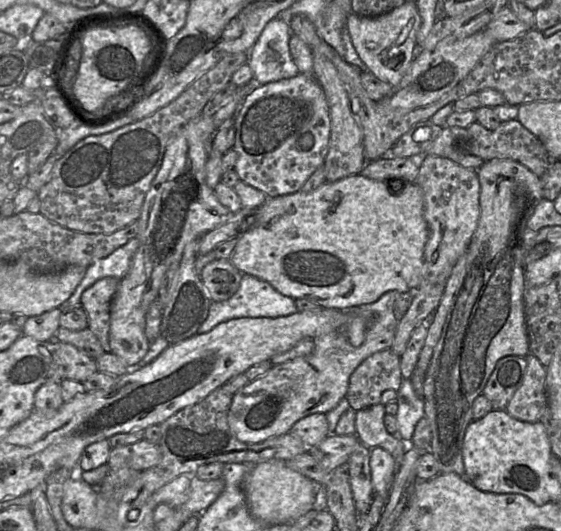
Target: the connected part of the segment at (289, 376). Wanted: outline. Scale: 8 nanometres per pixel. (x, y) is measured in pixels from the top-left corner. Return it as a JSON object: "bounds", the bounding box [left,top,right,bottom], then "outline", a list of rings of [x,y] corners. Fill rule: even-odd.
{"bounds":[227,291,398,444],"outline":[[[389,291],[374,303],[338,309],[365,319],[366,334],[361,345],[351,345],[343,331],[318,336],[313,339],[315,348],[310,355],[274,365],[265,375],[235,392],[227,420],[237,439],[247,444],[260,443],[288,433],[296,422],[308,415],[326,414],[335,408],[346,396],[353,371],[372,354],[391,348],[398,324],[394,315],[397,294]]]}

